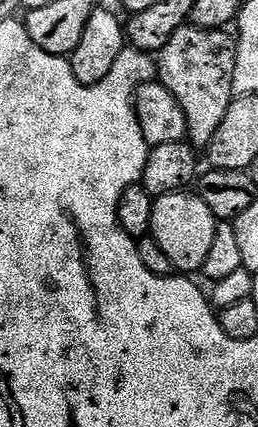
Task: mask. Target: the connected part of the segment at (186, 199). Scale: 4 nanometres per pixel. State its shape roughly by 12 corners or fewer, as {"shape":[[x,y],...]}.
{"shape":[[196,193],[154,198],[149,235],[200,272],[218,222]]}

